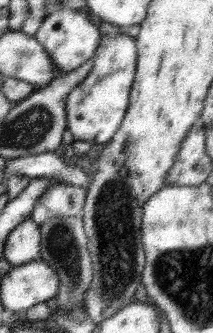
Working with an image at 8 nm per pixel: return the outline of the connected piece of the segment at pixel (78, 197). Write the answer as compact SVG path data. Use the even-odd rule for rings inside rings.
M77 185L67 191L55 192L52 196L35 202L31 219L37 225L57 216L79 216L86 199L85 189Z

